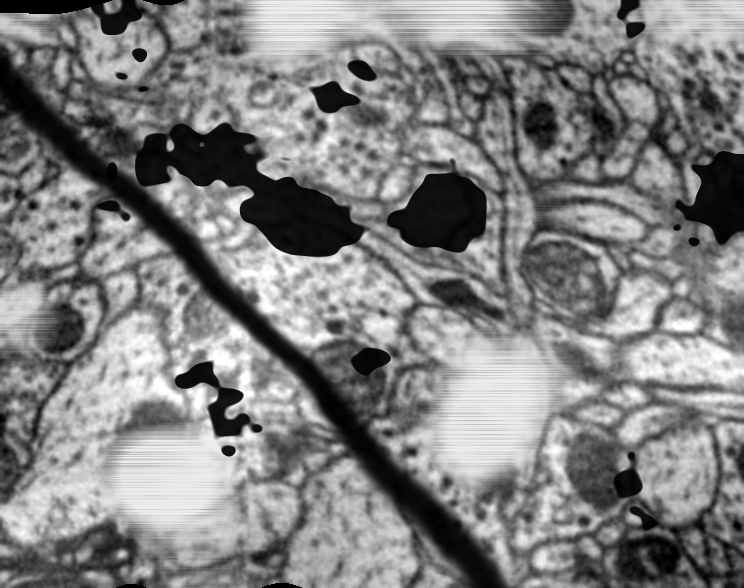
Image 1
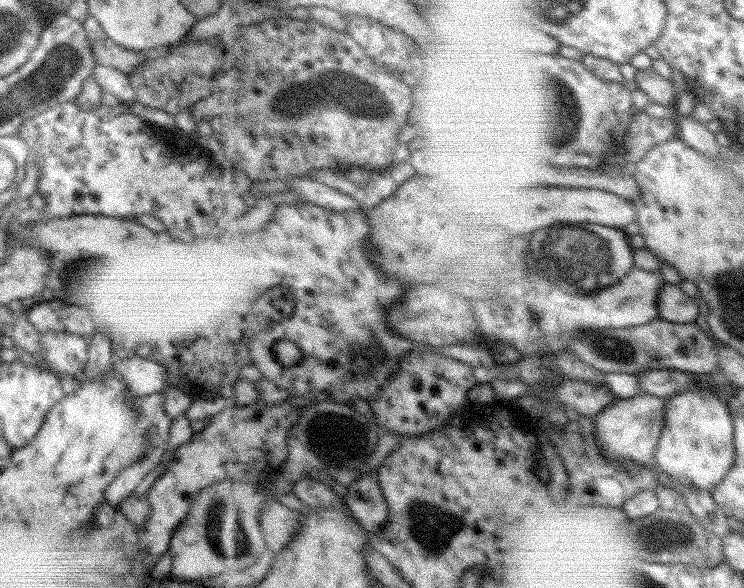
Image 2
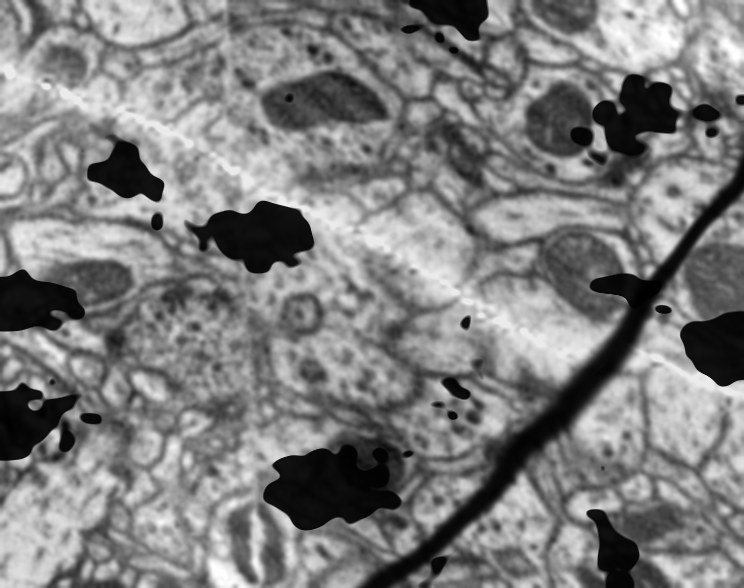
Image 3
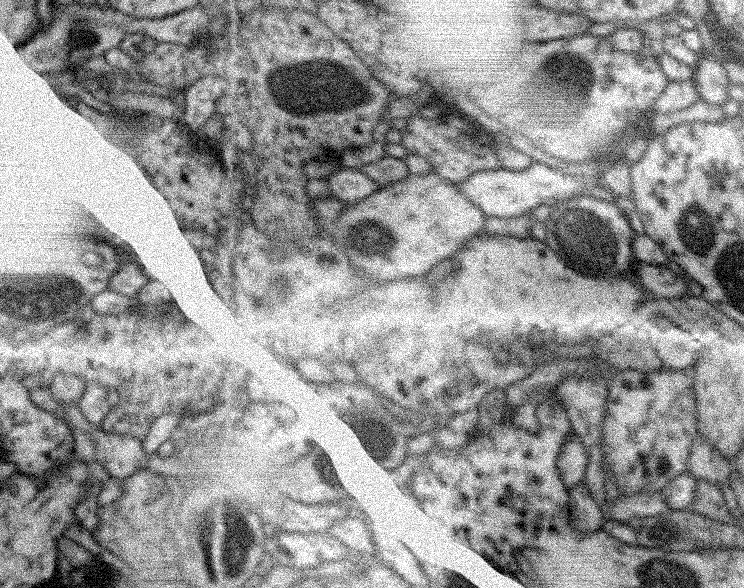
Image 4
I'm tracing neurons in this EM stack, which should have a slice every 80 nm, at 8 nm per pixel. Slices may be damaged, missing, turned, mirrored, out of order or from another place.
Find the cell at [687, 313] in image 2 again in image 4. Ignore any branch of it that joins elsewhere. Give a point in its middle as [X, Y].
[659, 280]

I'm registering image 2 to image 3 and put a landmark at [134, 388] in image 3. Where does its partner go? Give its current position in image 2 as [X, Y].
[116, 376]

